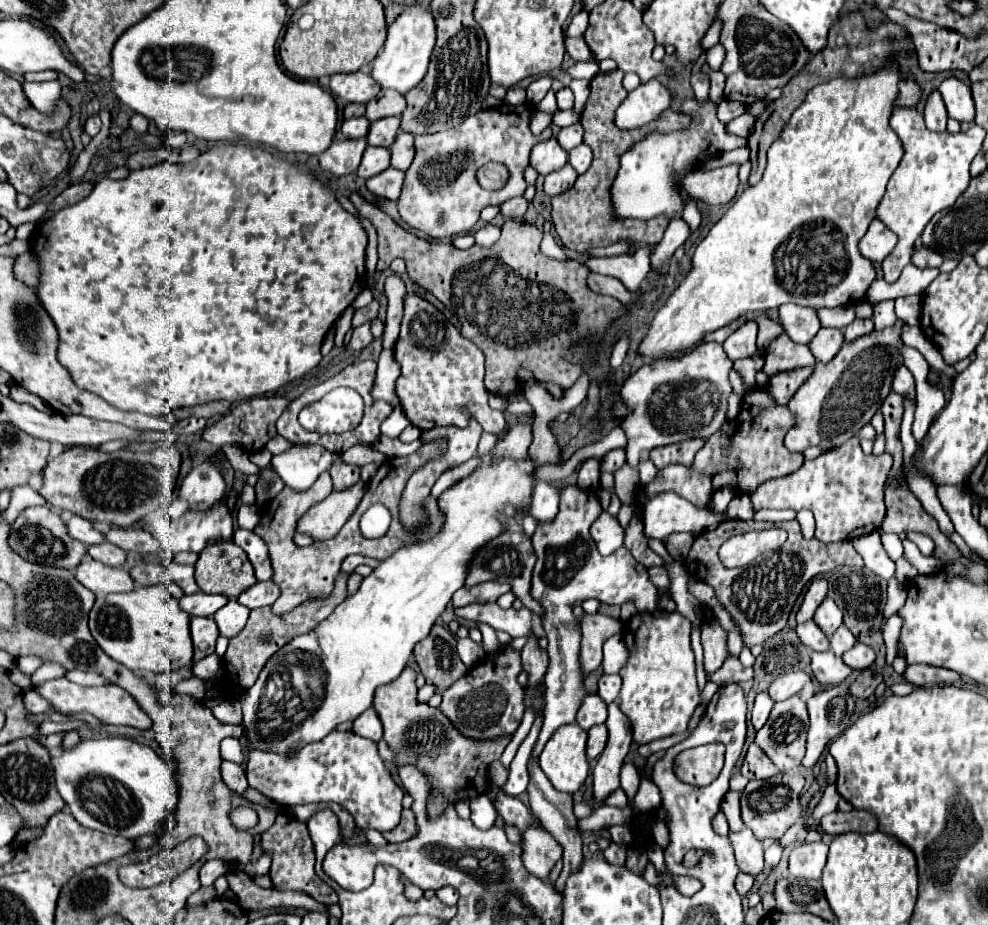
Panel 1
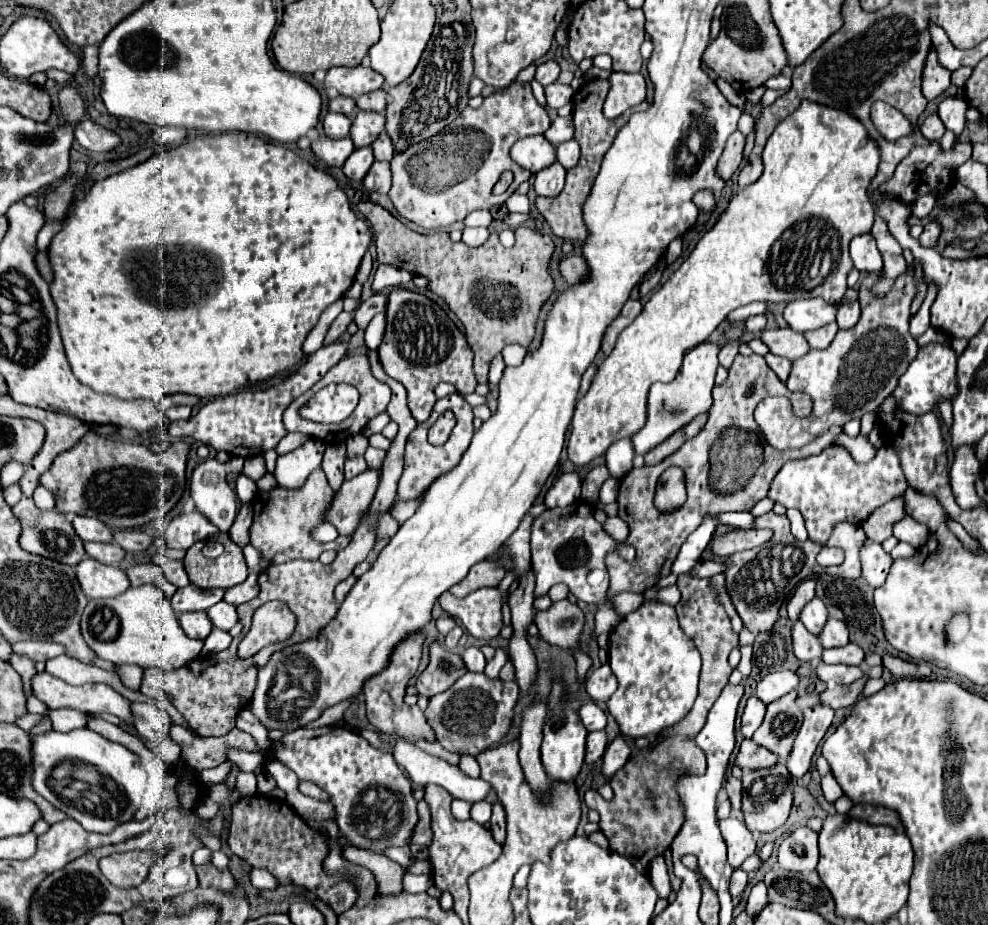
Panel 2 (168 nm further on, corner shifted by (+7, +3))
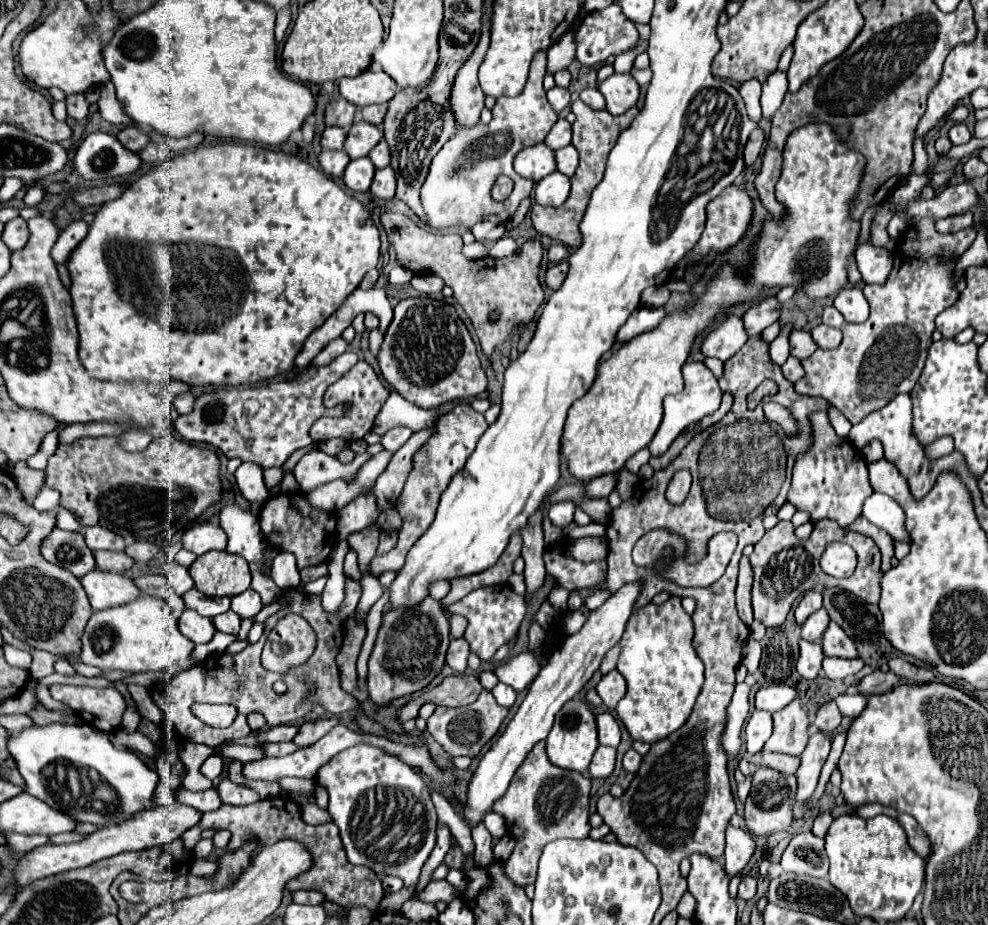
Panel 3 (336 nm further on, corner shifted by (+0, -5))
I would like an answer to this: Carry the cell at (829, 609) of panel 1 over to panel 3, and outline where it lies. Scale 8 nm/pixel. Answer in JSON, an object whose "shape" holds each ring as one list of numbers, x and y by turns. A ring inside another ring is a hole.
{"shape":[[821,608,821,610,813,612,813,614,805,620,801,636,803,636,805,640,809,640,809,642,819,642,819,640,823,638,823,632,825,632,827,624,829,624,829,614,825,612,825,608]]}

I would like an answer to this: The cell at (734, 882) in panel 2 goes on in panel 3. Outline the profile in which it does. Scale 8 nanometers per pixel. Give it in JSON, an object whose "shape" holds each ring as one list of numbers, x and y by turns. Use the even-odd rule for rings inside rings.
{"shape":[[743,876,741,884,739,884,739,894,737,896,741,900,751,900,755,896,755,892,757,892,757,880,751,878,751,876]]}

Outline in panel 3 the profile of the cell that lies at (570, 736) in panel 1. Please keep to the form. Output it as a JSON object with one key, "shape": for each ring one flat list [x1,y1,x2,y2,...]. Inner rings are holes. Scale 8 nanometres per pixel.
{"shape":[[569,700,555,716,555,724,547,736,547,756,549,762,563,768,563,770,575,770,575,772,585,772,591,764,593,752,597,750,597,726,595,726,595,716,587,708,583,700]]}

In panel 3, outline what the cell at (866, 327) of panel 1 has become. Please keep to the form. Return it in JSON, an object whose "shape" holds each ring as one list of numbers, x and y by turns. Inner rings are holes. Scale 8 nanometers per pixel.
{"shape":[[849,286,849,288,841,290,833,304,839,308,845,322,849,322,849,324,861,324,869,318,869,304,867,304,863,292,859,290,859,286]]}

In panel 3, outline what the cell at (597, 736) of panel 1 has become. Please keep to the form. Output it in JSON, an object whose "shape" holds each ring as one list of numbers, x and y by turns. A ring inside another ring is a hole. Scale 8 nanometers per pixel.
{"shape":[[599,746,593,754,589,774,593,778,607,778,615,768,615,750,611,746]]}

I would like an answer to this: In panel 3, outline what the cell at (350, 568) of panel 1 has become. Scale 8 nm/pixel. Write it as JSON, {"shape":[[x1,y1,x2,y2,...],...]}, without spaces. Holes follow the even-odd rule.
{"shape":[[327,574,321,578,318,578,315,581,311,581,307,584,305,583,302,585,302,588,305,592,309,594,315,594,320,596,324,590,328,577,329,575]]}

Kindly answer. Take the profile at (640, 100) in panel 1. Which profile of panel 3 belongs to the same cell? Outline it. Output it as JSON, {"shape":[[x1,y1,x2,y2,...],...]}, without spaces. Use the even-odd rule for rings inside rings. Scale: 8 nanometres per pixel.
{"shape":[[611,74,599,84,599,92,605,96,607,110,613,116,619,116,633,108,639,100,639,84,631,74]]}

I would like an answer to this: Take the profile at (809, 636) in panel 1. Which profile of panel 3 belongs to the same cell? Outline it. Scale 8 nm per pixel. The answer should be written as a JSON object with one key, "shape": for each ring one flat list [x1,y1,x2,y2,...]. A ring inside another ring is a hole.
{"shape":[[799,640,799,648,801,648,801,654,797,660,797,672,807,680,817,678,821,672,821,662,825,658,821,644,809,642,809,640]]}

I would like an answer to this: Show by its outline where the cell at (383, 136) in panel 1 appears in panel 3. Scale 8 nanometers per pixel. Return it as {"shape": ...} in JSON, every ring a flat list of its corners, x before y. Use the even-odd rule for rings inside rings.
{"shape":[[357,122,351,126,351,130,347,132,347,140,345,140,345,152,355,160,355,158,363,158,367,156,383,138,383,130,375,124,369,122]]}

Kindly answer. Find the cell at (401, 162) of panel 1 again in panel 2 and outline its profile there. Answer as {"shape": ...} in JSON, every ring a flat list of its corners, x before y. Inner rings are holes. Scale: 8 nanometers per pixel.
{"shape":[[382,132,382,136,378,136,378,140,374,140,372,150,374,150,374,158,376,160,390,162,392,156,394,156,394,146,392,146,392,142,390,142,390,138,388,138,386,132]]}

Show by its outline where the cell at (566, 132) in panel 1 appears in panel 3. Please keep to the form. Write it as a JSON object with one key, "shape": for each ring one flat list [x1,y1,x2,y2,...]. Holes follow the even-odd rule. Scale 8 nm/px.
{"shape":[[557,120,557,124,551,128,551,132,545,138,545,144,551,150,559,150,571,144,571,124,567,120]]}

